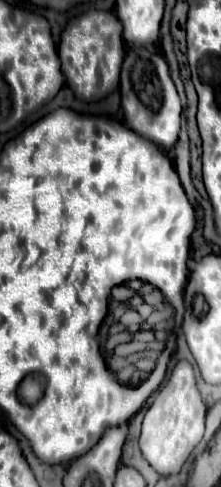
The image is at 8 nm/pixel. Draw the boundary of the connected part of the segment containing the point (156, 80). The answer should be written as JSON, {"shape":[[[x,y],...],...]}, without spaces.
{"shape":[[[131,47],[125,53],[125,61],[121,65],[119,93],[121,93],[121,107],[125,113],[127,127],[139,133],[141,137],[153,141],[161,149],[169,151],[179,135],[181,103],[175,83],[169,77],[169,67],[163,55],[147,47]]]}

